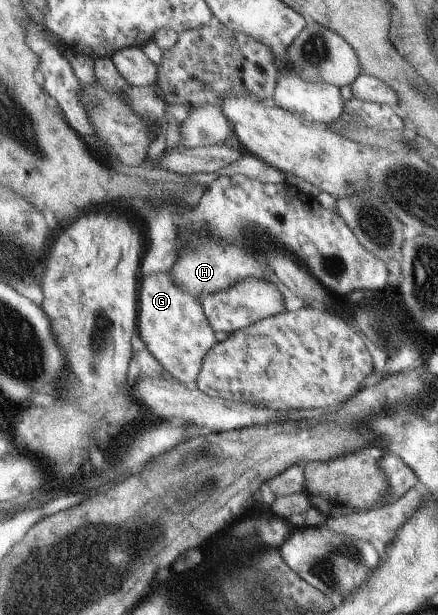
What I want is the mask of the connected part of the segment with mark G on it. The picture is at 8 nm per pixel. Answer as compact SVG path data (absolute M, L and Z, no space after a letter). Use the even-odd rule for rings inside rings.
M169 272L143 275L140 278L140 309L137 329L148 350L161 363L169 377L186 386L195 386L200 376L202 361L209 354L220 336L209 326L200 299L182 290L170 278Z

